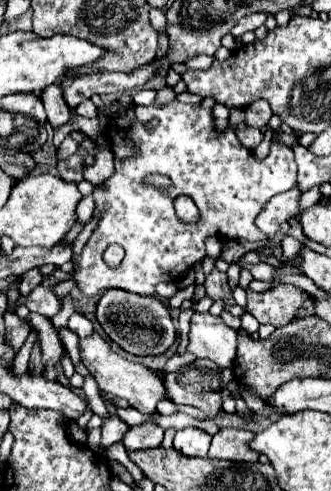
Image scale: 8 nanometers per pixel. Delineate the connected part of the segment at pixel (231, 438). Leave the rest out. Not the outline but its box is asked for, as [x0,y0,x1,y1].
[209,427,259,461]

